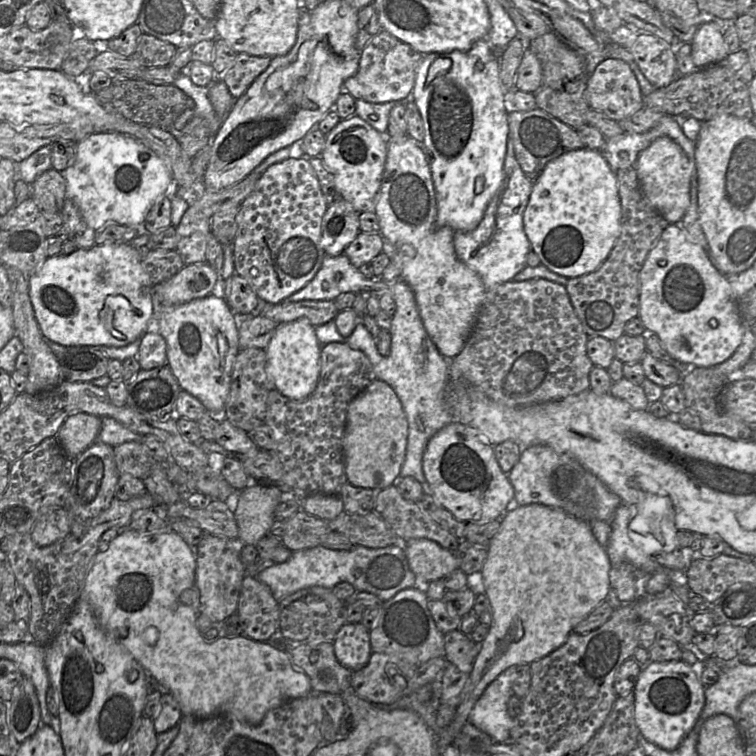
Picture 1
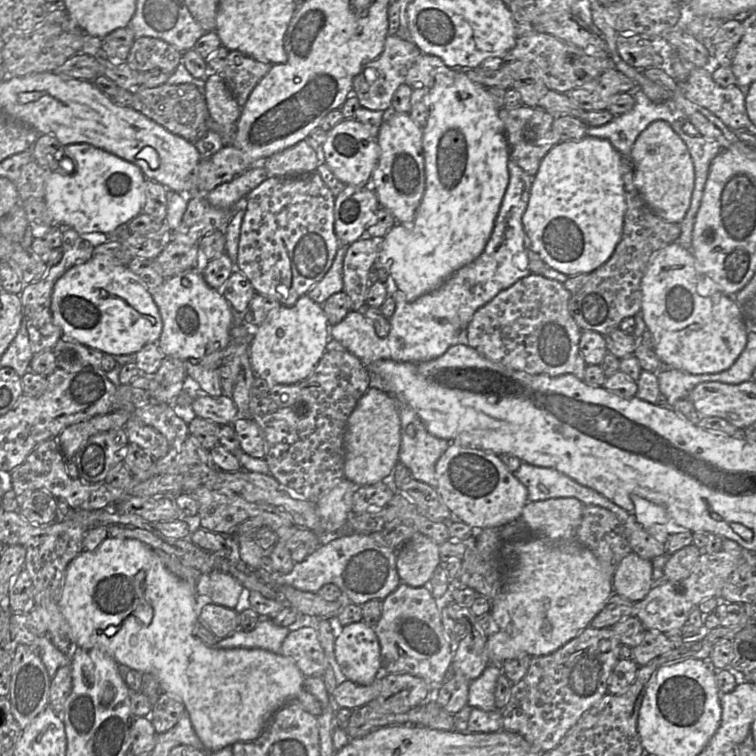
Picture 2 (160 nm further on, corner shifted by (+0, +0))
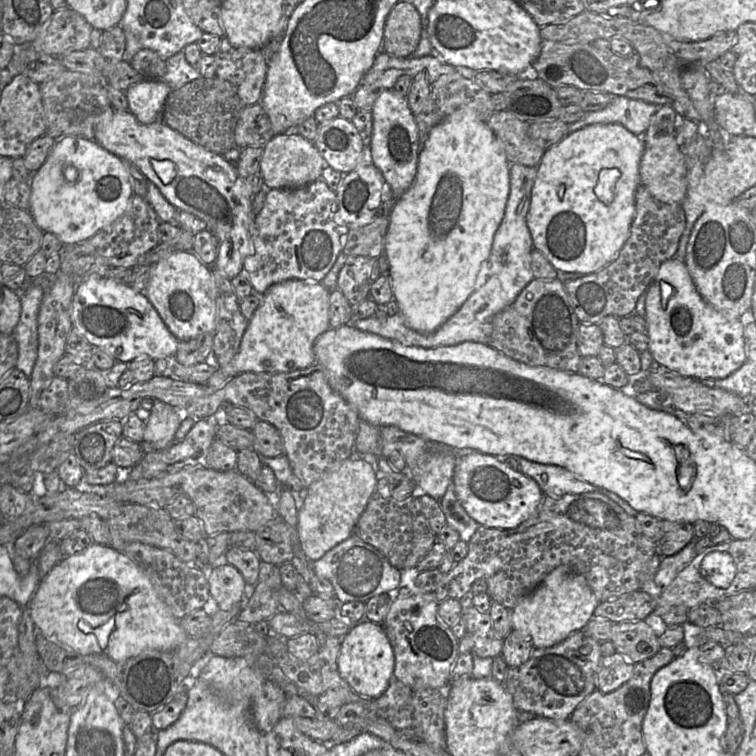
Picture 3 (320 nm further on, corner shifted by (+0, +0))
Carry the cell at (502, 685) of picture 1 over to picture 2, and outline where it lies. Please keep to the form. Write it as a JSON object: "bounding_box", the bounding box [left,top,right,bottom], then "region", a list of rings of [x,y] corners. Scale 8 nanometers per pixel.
{"bounding_box":[467,663,503,711],"region":[[[489,663],[483,673],[469,683],[467,705],[484,711],[497,710],[495,689],[498,677],[503,673],[499,664]]]}

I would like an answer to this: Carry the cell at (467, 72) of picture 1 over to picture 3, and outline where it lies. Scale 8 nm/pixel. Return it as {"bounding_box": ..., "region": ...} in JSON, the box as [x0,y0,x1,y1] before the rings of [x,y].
{"bounding_box":[384,107,510,332],"region":[[[468,107],[457,109],[429,132],[418,154],[415,180],[395,201],[384,240],[393,298],[412,330],[435,332],[474,291],[478,273],[490,255],[494,235],[504,216],[510,165],[500,140]]]}

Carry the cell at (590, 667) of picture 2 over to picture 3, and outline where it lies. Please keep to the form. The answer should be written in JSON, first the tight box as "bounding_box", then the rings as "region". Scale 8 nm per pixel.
{"bounding_box":[504,631,602,720],"region":[[[578,631],[557,645],[534,649],[529,660],[521,666],[508,667],[504,685],[519,712],[551,720],[568,720],[577,706],[596,690],[596,675],[602,657],[600,642]]]}

